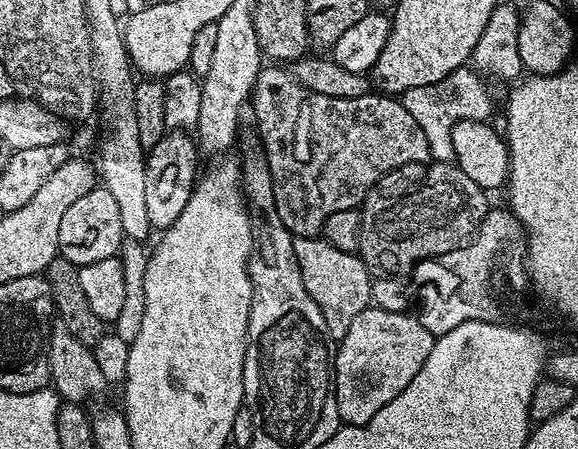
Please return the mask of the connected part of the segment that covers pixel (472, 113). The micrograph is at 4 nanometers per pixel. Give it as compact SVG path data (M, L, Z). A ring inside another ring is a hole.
M463 65L440 84L427 87L413 87L400 95L400 100L409 114L413 114L421 130L425 131L425 140L429 144L431 160L436 163L452 163L455 158L452 142L452 126L458 120L490 119L491 100L482 82L484 80L470 65Z

